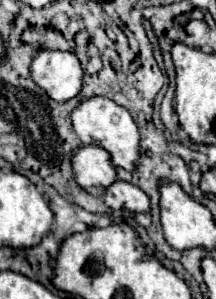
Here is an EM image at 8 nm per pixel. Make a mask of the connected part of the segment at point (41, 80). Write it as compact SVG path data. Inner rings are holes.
M42 50L32 62L34 82L56 102L66 102L82 90L82 64L72 52Z

